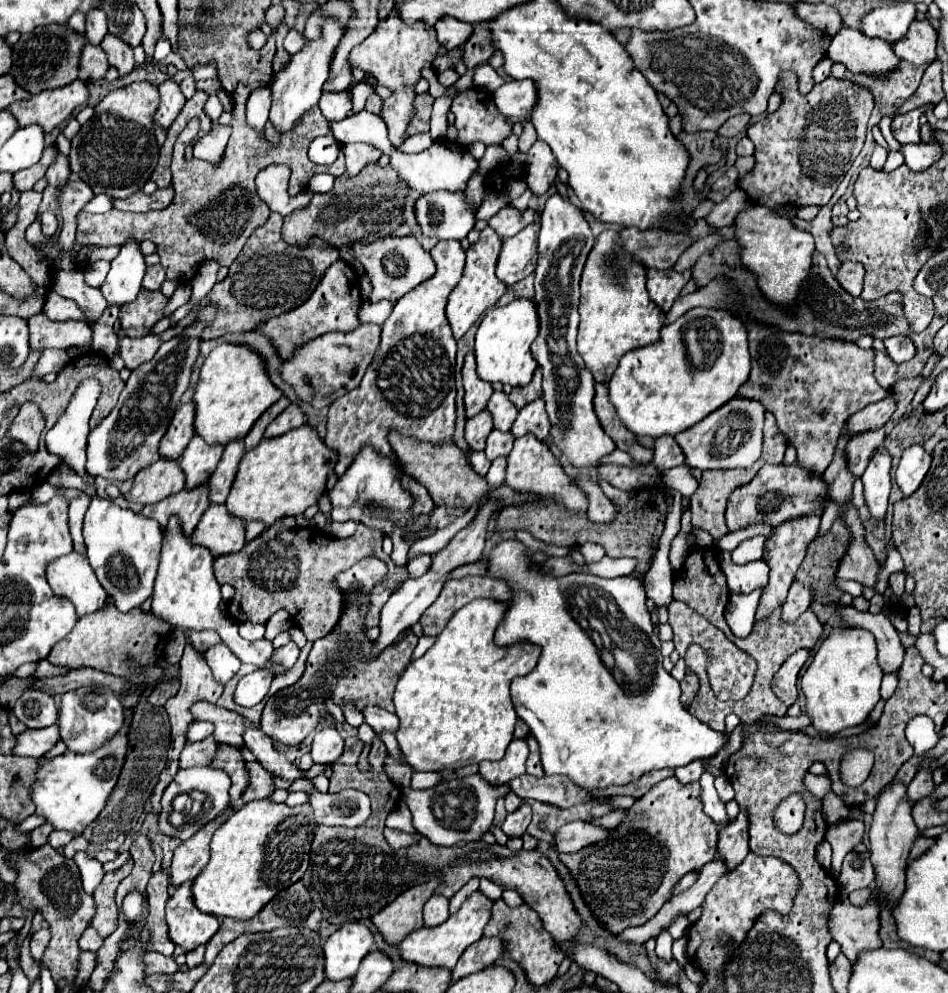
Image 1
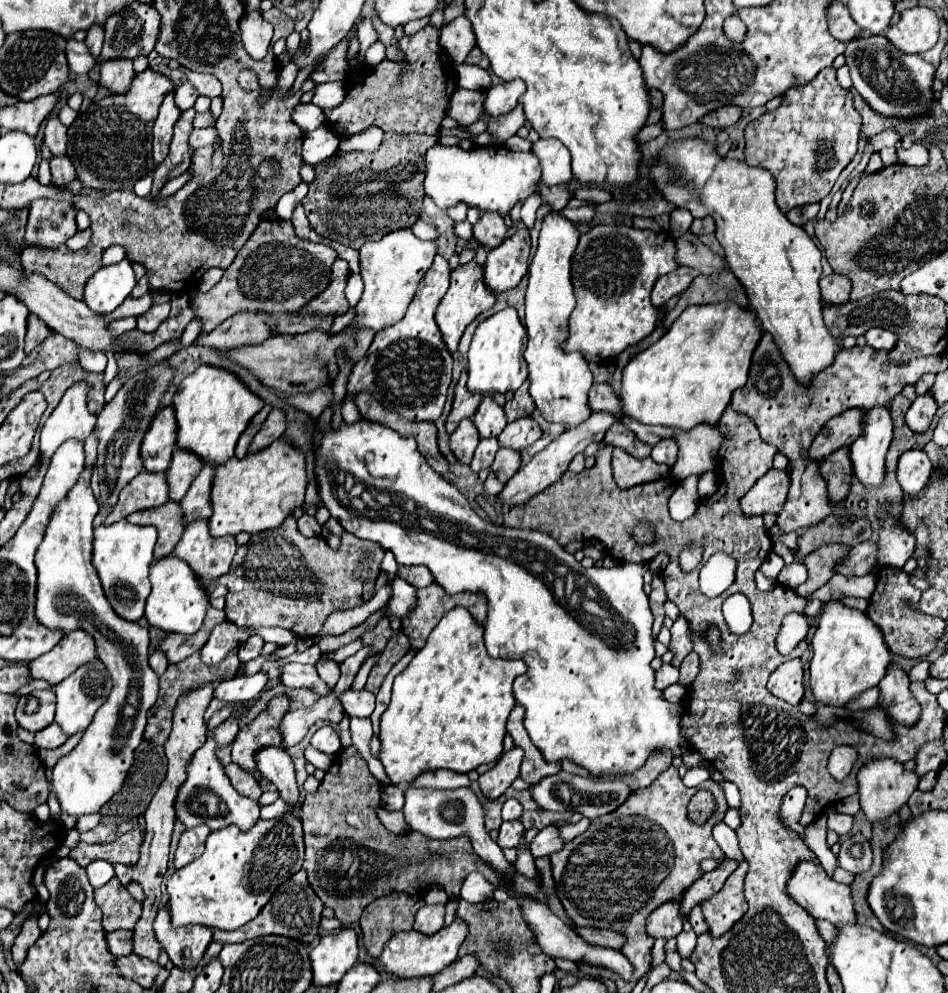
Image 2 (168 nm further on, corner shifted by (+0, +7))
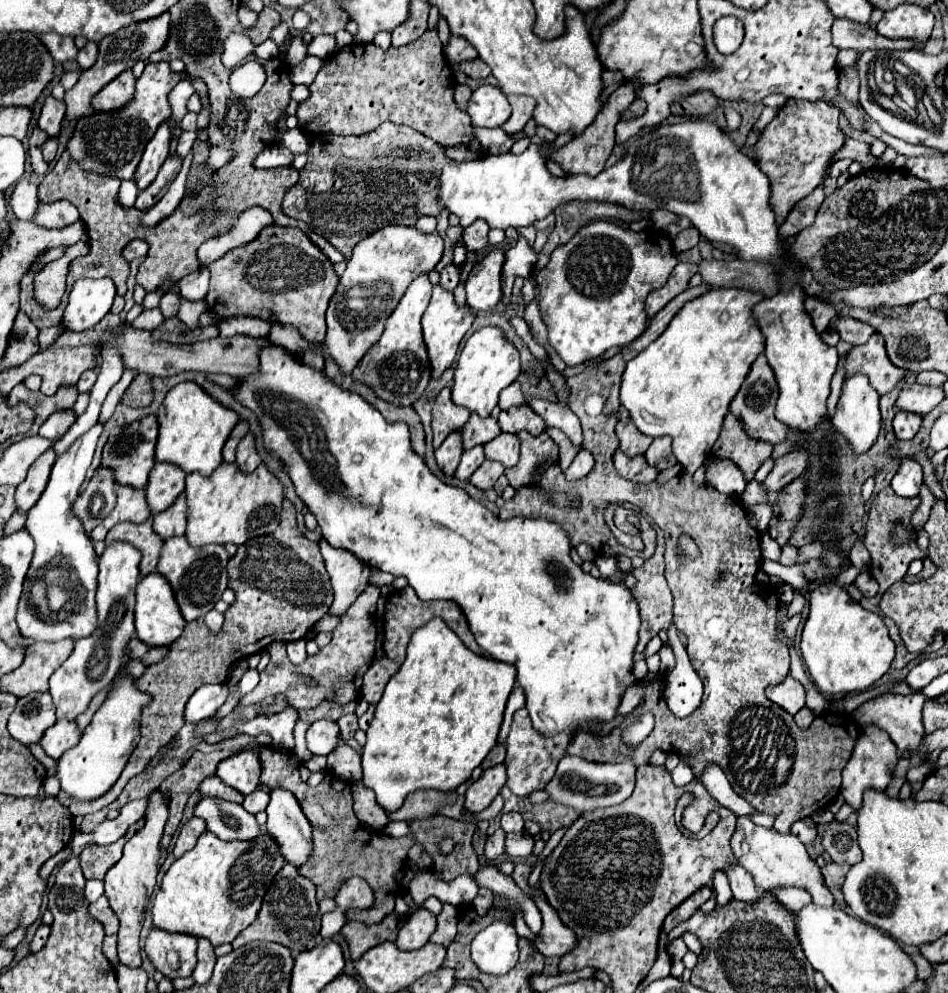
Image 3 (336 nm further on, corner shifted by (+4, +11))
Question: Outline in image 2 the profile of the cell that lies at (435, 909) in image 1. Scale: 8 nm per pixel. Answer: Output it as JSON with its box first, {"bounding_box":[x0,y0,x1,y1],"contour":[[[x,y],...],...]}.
{"bounding_box":[413,905,445,935],"contour":[[[423,905],[415,915],[413,929],[423,935],[435,935],[443,927],[445,905]]]}

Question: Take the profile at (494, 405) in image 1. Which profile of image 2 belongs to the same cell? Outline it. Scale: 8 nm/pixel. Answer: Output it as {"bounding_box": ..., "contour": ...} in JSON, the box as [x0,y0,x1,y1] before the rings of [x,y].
{"bounding_box":[473,397,507,439],"contour":[[[483,397],[477,413],[473,415],[473,425],[477,427],[481,439],[497,437],[507,425],[507,417],[493,397]]]}

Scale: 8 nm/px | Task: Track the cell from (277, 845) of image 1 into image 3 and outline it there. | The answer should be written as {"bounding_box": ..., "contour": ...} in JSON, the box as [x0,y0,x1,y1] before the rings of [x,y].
{"bounding_box":[153,831,285,945],"contour":[[[205,831],[197,845],[163,875],[153,903],[153,927],[207,937],[213,945],[231,943],[255,921],[263,895],[285,863],[277,841],[267,833],[251,841],[223,841]]]}

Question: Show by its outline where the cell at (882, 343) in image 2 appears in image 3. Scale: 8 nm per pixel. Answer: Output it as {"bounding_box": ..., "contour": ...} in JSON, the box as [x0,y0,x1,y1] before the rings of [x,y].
{"bounding_box":[831,317,875,345],"contour":[[[837,317],[835,323],[831,323],[831,329],[833,329],[833,327],[835,327],[835,331],[841,335],[841,339],[847,341],[847,343],[851,343],[851,345],[863,345],[863,343],[867,343],[867,339],[875,333],[875,331],[871,329],[871,325],[867,325],[867,323],[863,323],[863,321],[855,321],[855,319],[851,319],[851,317],[847,317],[847,319]]]}

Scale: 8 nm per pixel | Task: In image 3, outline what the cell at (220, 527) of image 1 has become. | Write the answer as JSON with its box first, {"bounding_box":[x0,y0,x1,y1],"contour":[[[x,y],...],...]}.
{"bounding_box":[157,535,229,621],"contour":[[[185,535],[171,537],[165,541],[157,571],[165,575],[171,587],[175,589],[175,597],[177,597],[179,609],[183,611],[185,621],[195,621],[203,617],[221,599],[221,593],[227,589],[227,561],[229,561],[229,555],[223,545],[211,543],[205,547],[193,547],[185,539]]]}

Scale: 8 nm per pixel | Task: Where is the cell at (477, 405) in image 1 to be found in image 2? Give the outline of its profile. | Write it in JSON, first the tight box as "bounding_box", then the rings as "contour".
{"bounding_box":[445,371,483,433],"contour":[[[467,371],[461,373],[459,383],[457,383],[457,387],[455,387],[453,407],[451,407],[451,413],[449,413],[447,423],[445,423],[447,433],[453,433],[455,427],[457,427],[457,423],[459,423],[461,419],[473,417],[475,411],[477,411],[477,407],[479,407],[479,403],[481,403],[481,399],[483,399],[479,393],[467,391],[467,385],[465,385],[465,383],[467,383]]]}

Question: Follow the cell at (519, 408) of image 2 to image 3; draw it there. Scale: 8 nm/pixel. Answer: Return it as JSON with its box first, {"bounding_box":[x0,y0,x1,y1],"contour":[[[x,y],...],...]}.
{"bounding_box":[499,403,545,435],"contour":[[[527,403],[501,411],[499,425],[501,425],[501,431],[507,431],[507,433],[519,433],[527,427],[533,427],[533,435],[539,435],[545,429],[545,421],[539,419],[539,415]]]}

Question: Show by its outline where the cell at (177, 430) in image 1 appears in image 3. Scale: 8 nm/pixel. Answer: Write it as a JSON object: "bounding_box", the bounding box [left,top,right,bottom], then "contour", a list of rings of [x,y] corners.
{"bounding_box":[101,415,157,487],"contour":[[[147,415],[131,425],[121,427],[119,431],[115,431],[109,435],[105,449],[103,449],[103,461],[101,467],[113,467],[115,469],[115,479],[123,485],[131,485],[131,487],[145,487],[151,467],[155,465],[155,439],[157,439],[157,417],[155,415]]]}

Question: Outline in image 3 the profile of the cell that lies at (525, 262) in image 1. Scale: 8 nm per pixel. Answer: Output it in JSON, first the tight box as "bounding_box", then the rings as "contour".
{"bounding_box":[465,247,505,311],"contour":[[[493,247],[483,261],[475,263],[465,289],[467,289],[467,305],[475,311],[491,311],[503,297],[503,281],[501,269],[505,263],[505,249]]]}

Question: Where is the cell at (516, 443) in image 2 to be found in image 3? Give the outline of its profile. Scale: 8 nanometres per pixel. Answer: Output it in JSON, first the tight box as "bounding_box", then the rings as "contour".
{"bounding_box":[485,433,519,467],"contour":[[[501,433],[485,445],[487,459],[501,461],[505,467],[513,467],[519,459],[519,437],[511,433]]]}

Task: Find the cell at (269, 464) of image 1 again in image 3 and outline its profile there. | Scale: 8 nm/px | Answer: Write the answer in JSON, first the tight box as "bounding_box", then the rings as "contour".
{"bounding_box":[185,463,285,547],"contour":[[[221,463],[209,477],[201,473],[189,473],[185,485],[189,515],[187,515],[187,539],[193,547],[207,543],[235,543],[241,545],[253,537],[269,535],[279,525],[281,503],[285,499],[283,485],[265,463],[253,473],[245,473],[235,463]]]}

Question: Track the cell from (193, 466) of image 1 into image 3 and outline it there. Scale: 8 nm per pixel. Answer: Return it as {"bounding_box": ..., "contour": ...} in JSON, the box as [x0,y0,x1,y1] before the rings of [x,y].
{"bounding_box":[147,463,187,513],"contour":[[[155,463],[147,481],[147,501],[151,513],[161,513],[173,505],[177,495],[185,489],[187,473],[173,463]]]}

